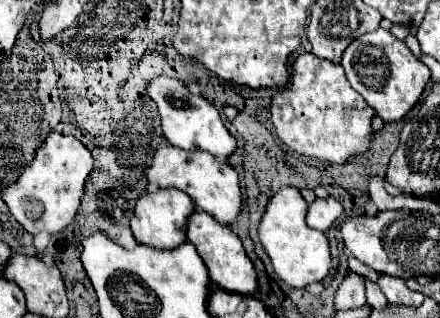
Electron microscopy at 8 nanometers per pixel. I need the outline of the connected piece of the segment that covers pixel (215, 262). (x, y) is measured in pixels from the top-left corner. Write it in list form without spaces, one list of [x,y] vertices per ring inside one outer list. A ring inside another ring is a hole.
[[[194,210],[192,218],[188,218],[188,240],[196,246],[200,258],[204,260],[204,264],[208,268],[210,280],[216,282],[218,288],[228,290],[228,292],[236,292],[236,294],[244,294],[244,296],[250,296],[258,290],[254,266],[252,266],[250,258],[246,256],[242,242],[230,230],[230,226],[216,222],[210,214],[204,214],[202,210]]]

